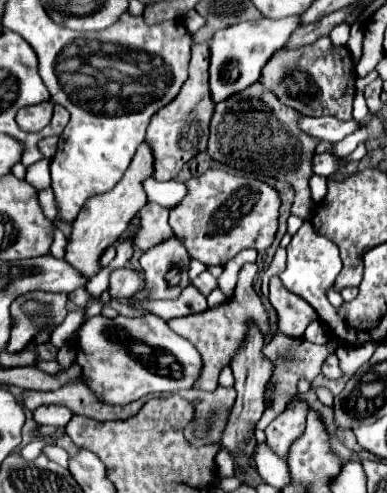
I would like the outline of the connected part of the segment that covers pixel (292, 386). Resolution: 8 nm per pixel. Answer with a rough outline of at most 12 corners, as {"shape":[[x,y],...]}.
{"shape":[[279,330],[263,346],[273,364],[257,430],[283,410],[299,376],[319,376],[335,354]]}

